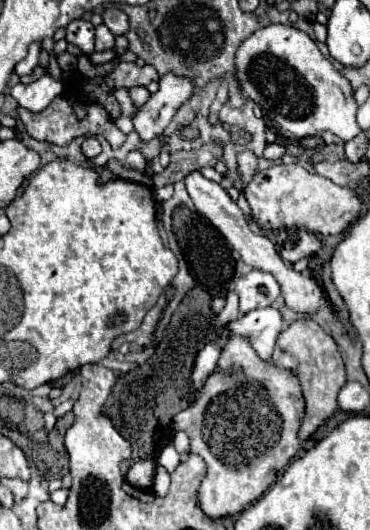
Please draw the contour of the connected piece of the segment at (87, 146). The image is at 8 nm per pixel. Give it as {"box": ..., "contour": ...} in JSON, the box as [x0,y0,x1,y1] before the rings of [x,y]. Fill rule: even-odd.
{"box":[82,136,102,158],"contour":[[[94,136],[84,138],[84,142],[82,142],[82,152],[84,152],[86,158],[94,158],[94,156],[98,156],[100,150],[102,150],[102,148],[100,148],[100,142],[98,142]]]}

